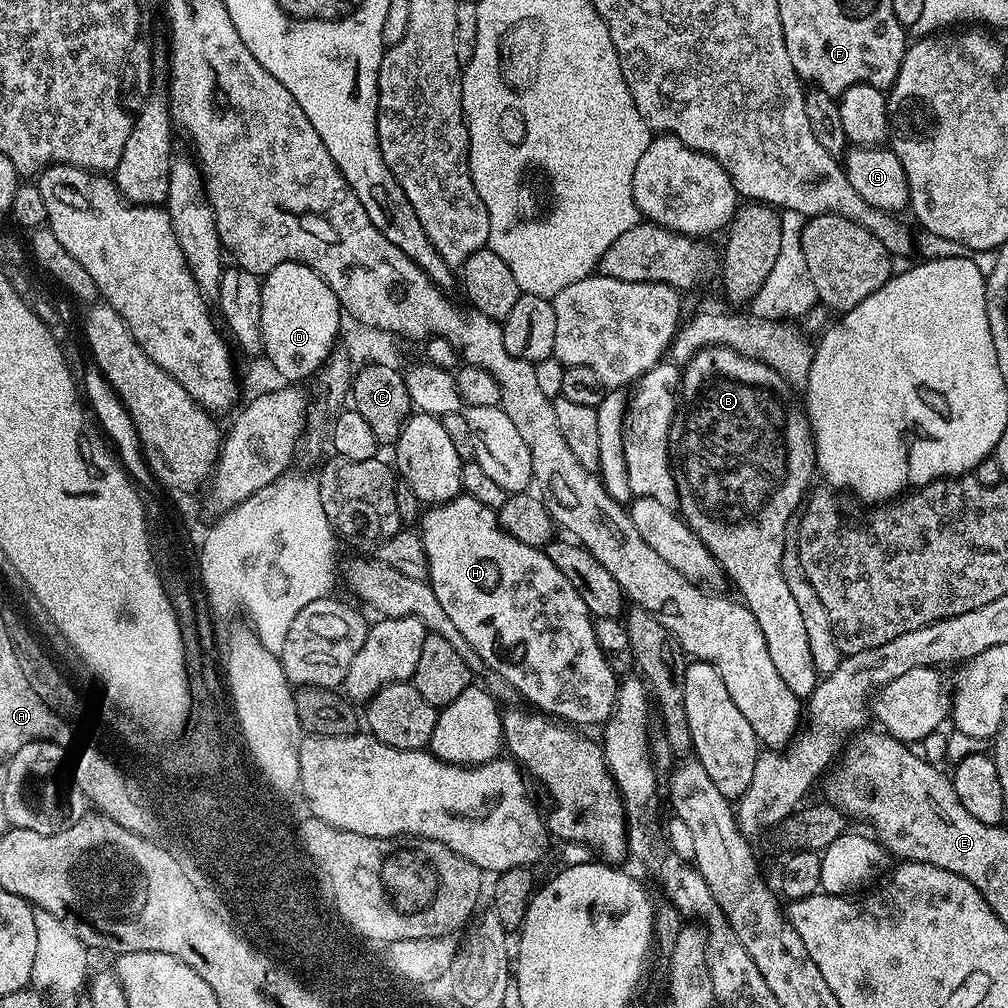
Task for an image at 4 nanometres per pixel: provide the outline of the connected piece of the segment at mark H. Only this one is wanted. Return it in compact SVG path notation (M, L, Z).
M463 494L452 500L447 500L444 504L431 505L421 515L418 531L426 550L426 558L428 559L427 581L432 585L434 598L438 598L438 602L442 602L442 610L446 610L450 622L454 622L454 626L458 626L458 634L462 634L462 638L466 638L466 642L470 642L470 646L478 654L478 658L482 658L485 669L500 675L507 684L511 685L515 693L520 695L521 692L529 700L527 703L535 709L551 714L572 726L584 726L580 724L603 725L604 721L610 718L616 705L618 675L611 668L609 657L604 655L602 647L598 644L593 624L594 617L588 612L586 603L582 602L581 595L570 586L569 579L558 570L557 566L554 566L546 552L534 546L526 546L526 542L518 542L518 538L506 534L500 526L497 509L482 506L482 502L478 502L478 498L470 498Z

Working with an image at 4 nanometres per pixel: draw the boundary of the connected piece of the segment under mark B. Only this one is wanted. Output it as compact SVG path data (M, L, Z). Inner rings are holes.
M727 346L701 347L692 353L692 357L688 359L682 368L676 416L672 420L672 425L668 427L668 451L676 467L674 475L676 478L679 515L684 523L688 525L690 531L708 547L710 554L714 554L714 558L720 563L721 573L727 579L729 576L736 583L737 590L741 592L739 595L742 597L742 602L751 610L754 618L758 618L758 626L762 626L762 634L766 638L770 658L773 660L778 674L782 674L782 682L786 682L786 686L790 686L790 690L794 690L796 696L806 698L817 686L818 673L814 666L814 658L810 655L810 638L806 638L806 626L802 623L802 610L798 610L798 602L794 602L794 594L790 594L790 590L786 586L786 578L780 569L786 547L784 535L788 532L788 523L792 520L792 511L796 507L797 511L805 503L806 493L813 483L813 481L811 482L812 475L815 477L818 472L812 427L808 421L808 413L802 407L797 393L793 391L788 381L780 373L762 362L752 360L749 356L742 356L739 352Z

